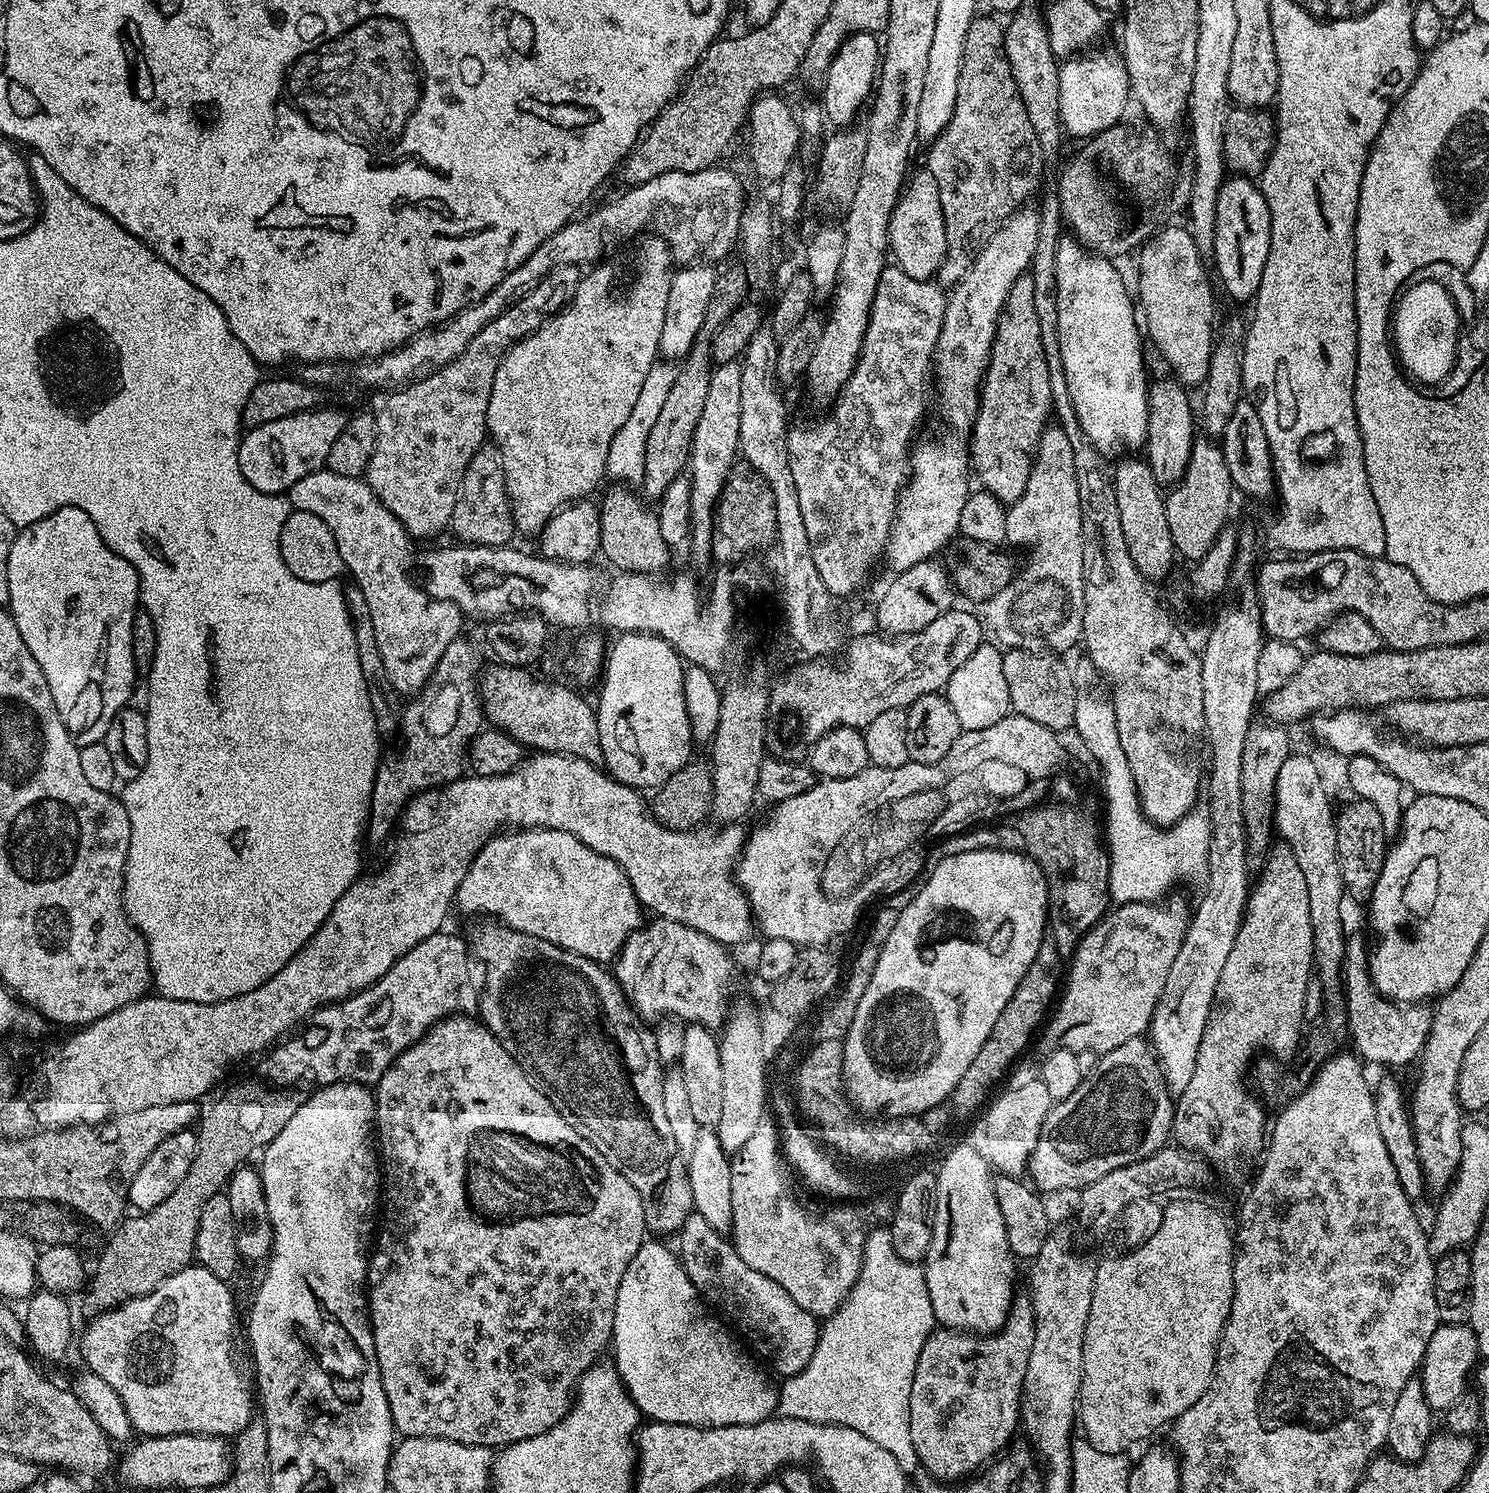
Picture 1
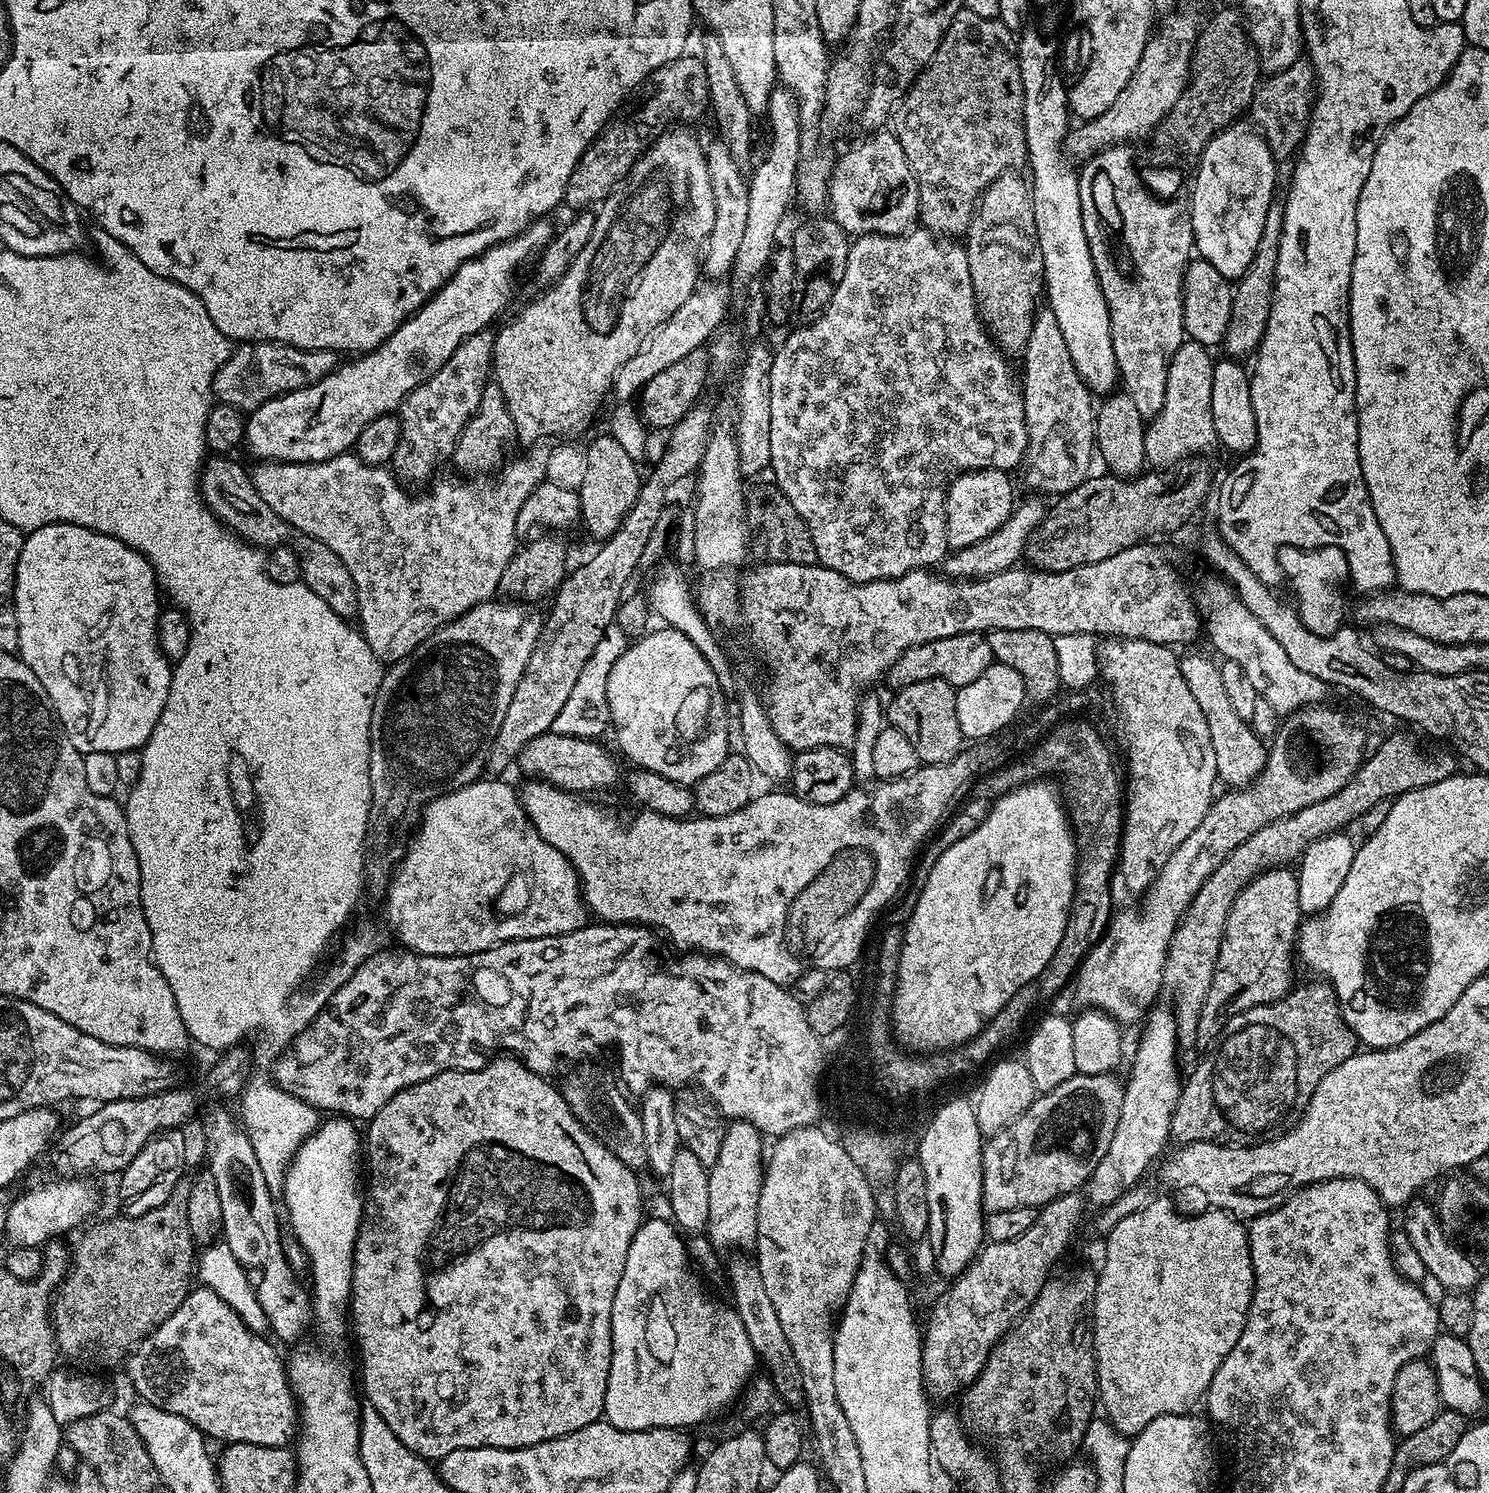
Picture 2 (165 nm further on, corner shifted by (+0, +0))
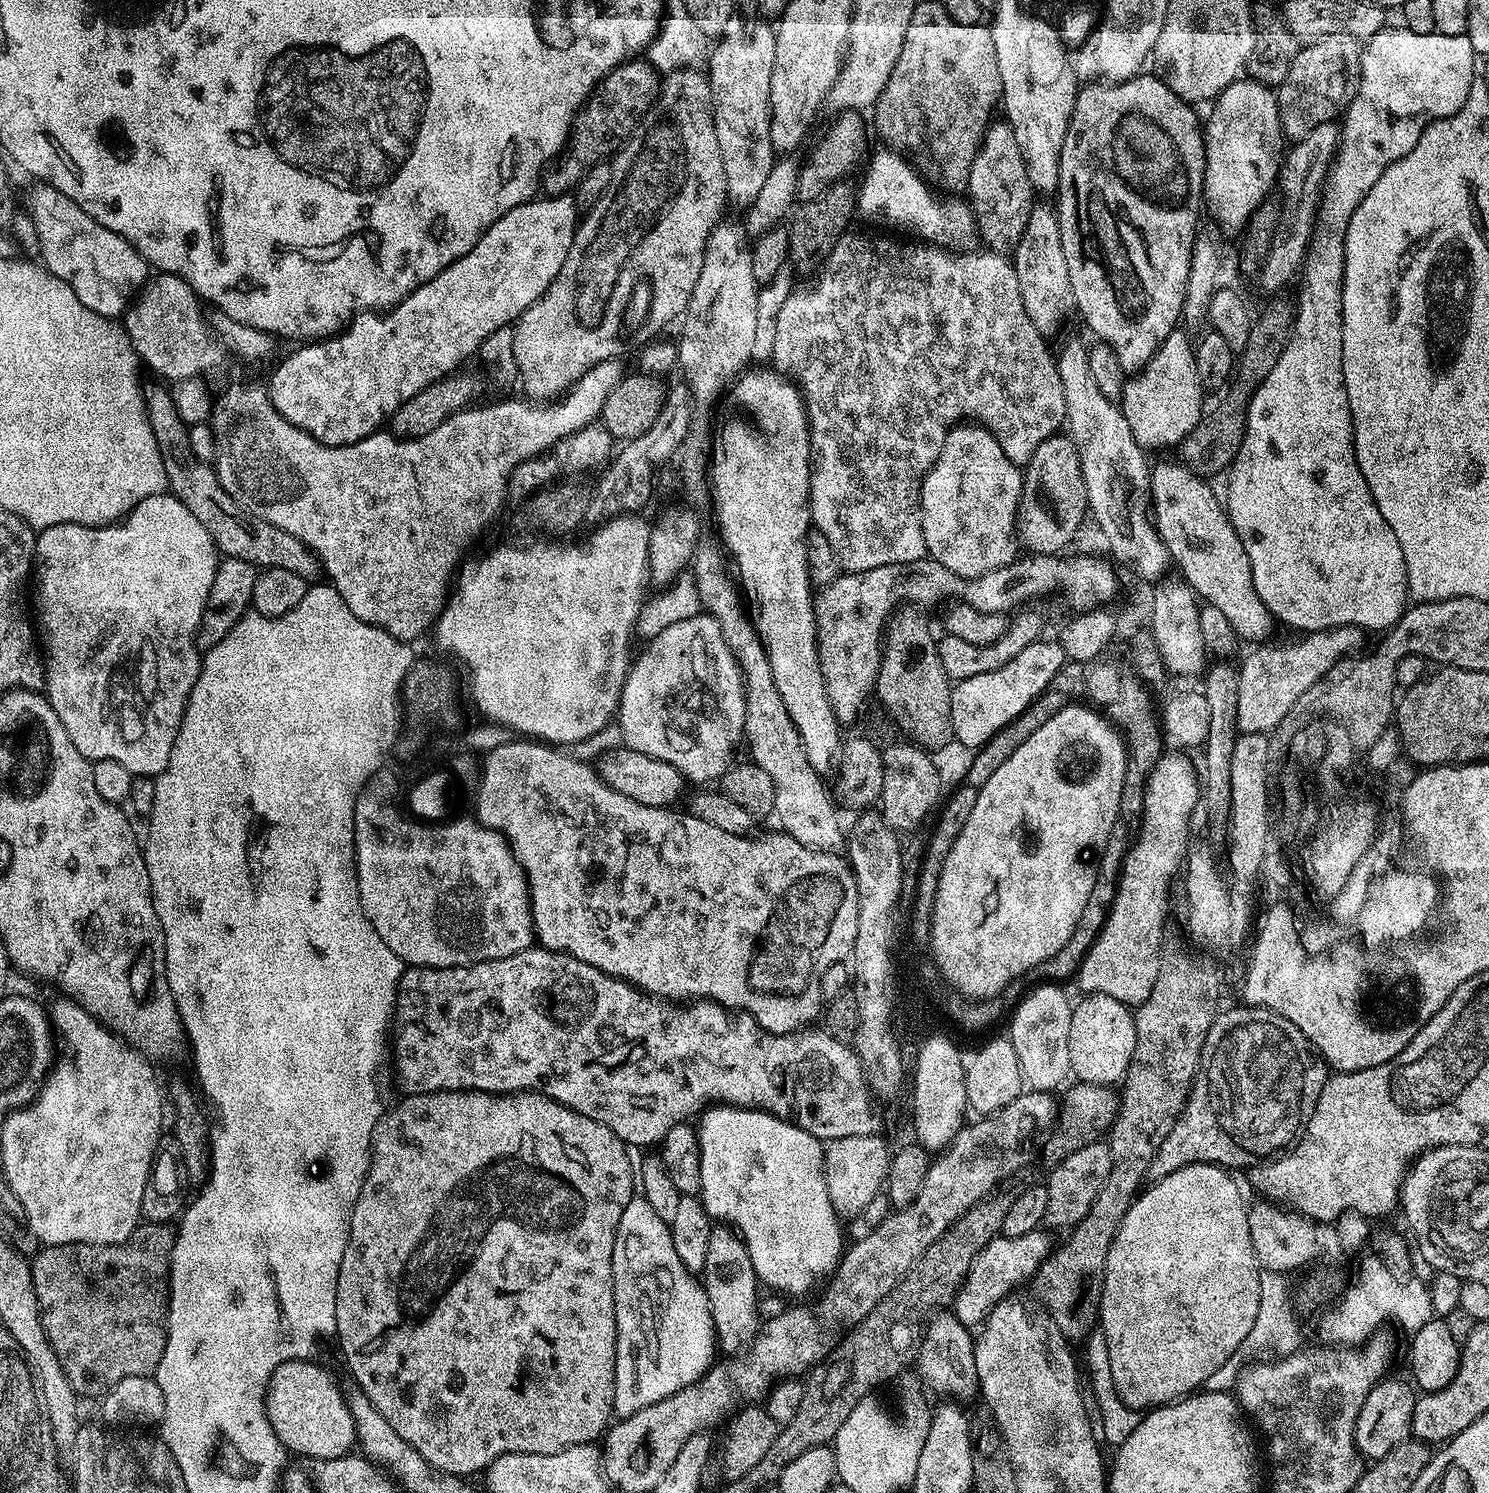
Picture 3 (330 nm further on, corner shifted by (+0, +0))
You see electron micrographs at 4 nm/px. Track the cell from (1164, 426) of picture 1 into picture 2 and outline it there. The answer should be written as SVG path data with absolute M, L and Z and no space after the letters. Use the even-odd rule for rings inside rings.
M1115 151L1108 152L1108 155L1105 155L1103 152L1097 152L1094 156L1089 156L1083 161L1084 169L1079 169L1078 175L1080 178L1080 201L1082 202L1082 226L1086 230L1086 242L1090 246L1090 258L1094 262L1094 270L1096 271L1096 277L1098 278L1098 286L1102 290L1102 298L1106 298L1106 306L1108 307L1108 317L1110 318L1110 334L1112 335L1112 345L1114 346L1114 358L1116 359L1116 370L1118 373L1119 383L1122 385L1123 391L1128 393L1130 398L1134 398L1134 406L1138 410L1138 414L1142 414L1142 418L1145 422L1153 420L1157 414L1162 410L1162 402L1166 402L1166 374L1168 373L1168 367L1170 362L1174 358L1174 354L1181 346L1184 345L1186 335L1184 330L1183 322L1183 296L1184 296L1184 279L1185 272L1188 269L1188 265L1194 256L1194 241L1192 238L1192 220L1188 216L1188 210L1183 209L1179 204L1175 204L1169 198L1162 198L1159 200L1154 193L1148 192L1146 186L1147 183L1137 175L1134 174L1133 167L1129 163L1129 155L1125 151Z

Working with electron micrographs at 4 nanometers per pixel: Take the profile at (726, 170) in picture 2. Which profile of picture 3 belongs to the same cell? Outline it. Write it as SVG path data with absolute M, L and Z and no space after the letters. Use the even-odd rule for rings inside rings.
M756 24L741 36L725 35L717 43L721 44L711 49L706 61L708 88L712 91L710 103L714 134L718 134L718 150L726 170L728 200L736 203L741 210L747 209L754 198L758 198L774 163L768 102L776 34L773 25L768 24Z

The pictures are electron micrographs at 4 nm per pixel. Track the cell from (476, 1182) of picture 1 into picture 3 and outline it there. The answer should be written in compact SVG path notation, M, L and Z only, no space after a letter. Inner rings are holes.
M420 1092L416 1096L405 1095L401 1104L381 1115L374 1126L372 1135L372 1160L368 1164L368 1173L362 1182L358 1202L352 1207L352 1217L348 1227L346 1250L342 1254L342 1266L338 1270L336 1287L336 1326L334 1336L340 1339L340 1352L348 1363L351 1379L370 1398L374 1410L394 1426L394 1434L402 1438L418 1452L431 1468L448 1472L451 1476L471 1477L471 1472L483 1473L494 1458L502 1454L558 1454L570 1446L590 1444L599 1441L605 1435L614 1416L612 1403L616 1389L616 1319L614 1318L614 1286L612 1285L612 1259L614 1258L614 1238L618 1222L622 1222L622 1210L632 1200L634 1185L630 1174L630 1158L626 1158L626 1145L602 1122L586 1118L564 1104L543 1096L541 1092Z

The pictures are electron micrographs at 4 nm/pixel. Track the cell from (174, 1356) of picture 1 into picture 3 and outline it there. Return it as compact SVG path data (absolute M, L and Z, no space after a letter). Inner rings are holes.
M311 1359L287 1360L272 1371L272 1379L266 1385L264 1412L268 1415L274 1434L289 1453L297 1457L309 1456L319 1460L333 1460L345 1455L353 1447L356 1438L356 1423L344 1400L341 1385L324 1368L312 1364Z

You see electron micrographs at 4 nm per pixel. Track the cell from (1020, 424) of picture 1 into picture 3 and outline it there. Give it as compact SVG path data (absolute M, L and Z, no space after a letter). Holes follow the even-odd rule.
M1007 122L989 123L974 166L970 166L966 203L972 209L975 231L978 236L980 232L991 251L1008 254L1015 250L1026 230L1028 215L1032 213L1034 189L1026 174L1022 150L1018 150L1018 138L1014 138Z

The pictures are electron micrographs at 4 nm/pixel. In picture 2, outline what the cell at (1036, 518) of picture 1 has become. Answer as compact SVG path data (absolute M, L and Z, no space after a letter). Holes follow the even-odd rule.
M1037 307L1022 359L1024 417L1028 431L1028 449L1022 461L1024 480L1036 491L1033 493L1063 494L1074 490L1090 475L1088 467L1092 464L1092 456L1094 460L1096 414L1093 393L1078 374L1070 350L1066 350L1066 338L1062 338L1062 329L1052 308Z

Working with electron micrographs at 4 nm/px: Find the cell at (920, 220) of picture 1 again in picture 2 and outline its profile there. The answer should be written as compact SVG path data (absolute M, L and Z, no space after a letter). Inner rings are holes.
M877 130L863 138L853 148L846 149L832 165L827 211L836 225L853 237L875 232L901 236L917 223L920 214L914 170L910 170L910 162L906 162L902 142L898 142L895 132Z

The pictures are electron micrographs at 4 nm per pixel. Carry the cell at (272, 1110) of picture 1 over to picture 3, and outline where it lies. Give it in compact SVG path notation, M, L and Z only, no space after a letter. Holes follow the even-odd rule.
M144 1222L137 1226L128 1238L117 1244L99 1246L94 1244L49 1244L41 1247L36 1255L31 1257L32 1281L34 1282L34 1294L40 1307L40 1321L44 1327L45 1336L53 1348L54 1354L57 1355L57 1360L61 1363L62 1370L65 1371L65 1376L77 1397L96 1395L99 1397L124 1378L151 1377L155 1373L168 1337L166 1327L168 1322L168 1263L172 1260L172 1246L175 1241L176 1233L171 1223Z

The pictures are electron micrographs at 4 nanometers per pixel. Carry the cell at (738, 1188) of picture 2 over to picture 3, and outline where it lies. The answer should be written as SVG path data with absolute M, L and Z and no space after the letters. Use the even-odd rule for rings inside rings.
M713 1227L710 1234L702 1283L706 1298L710 1302L712 1328L716 1331L719 1351L736 1354L747 1348L756 1337L762 1327L762 1315L760 1316L760 1296L756 1293L756 1271L750 1262L748 1247L731 1227L724 1227Z

